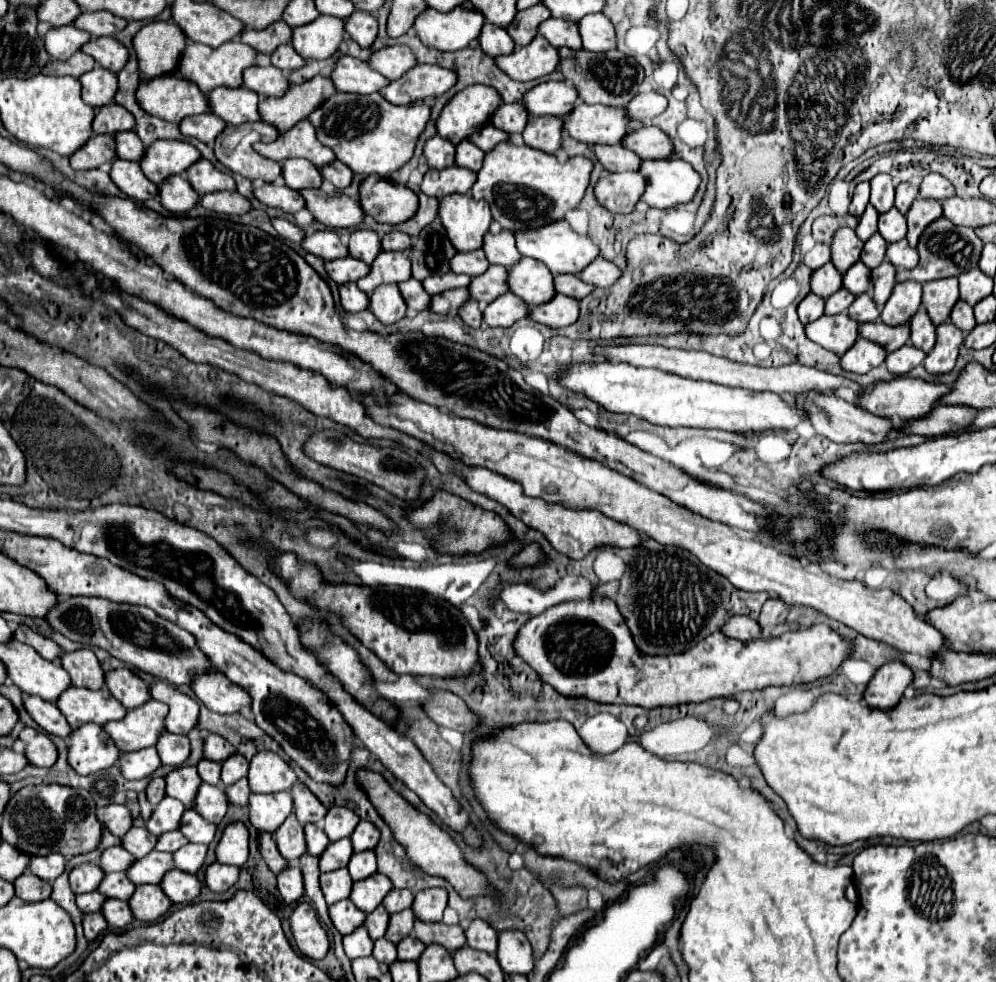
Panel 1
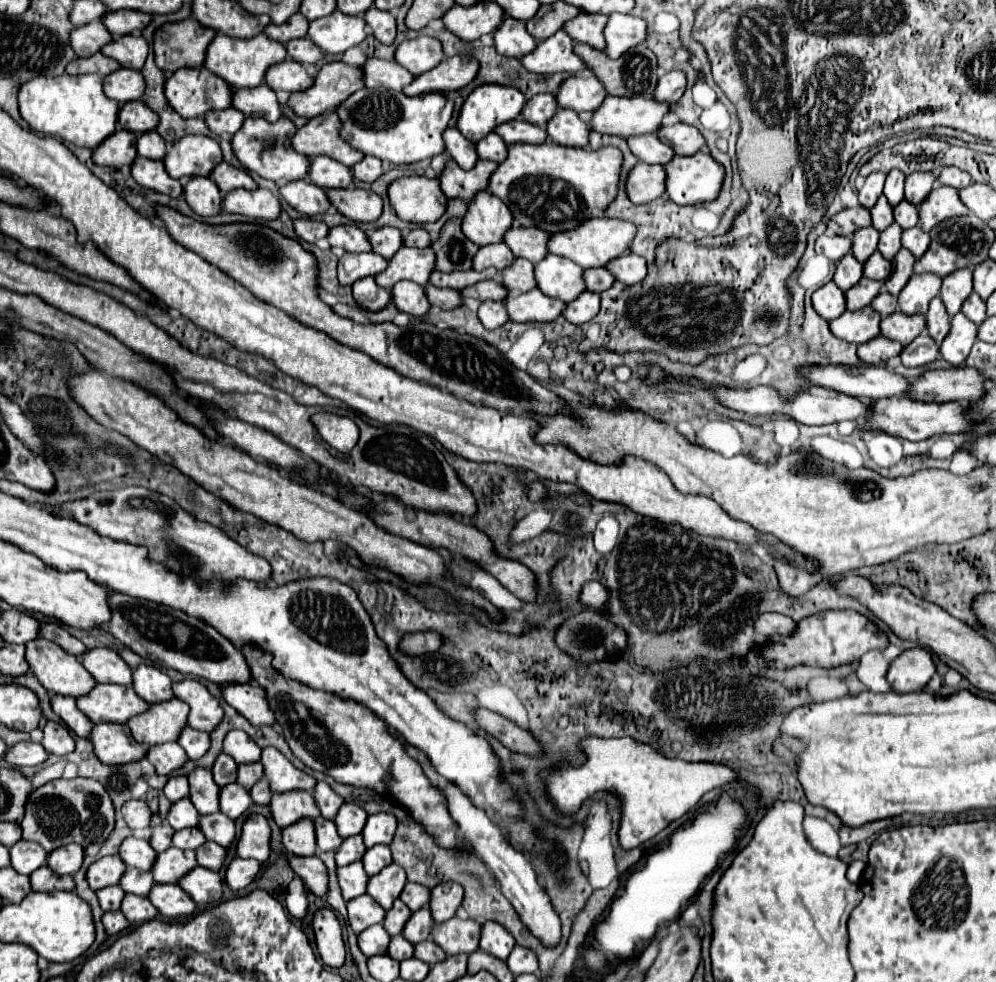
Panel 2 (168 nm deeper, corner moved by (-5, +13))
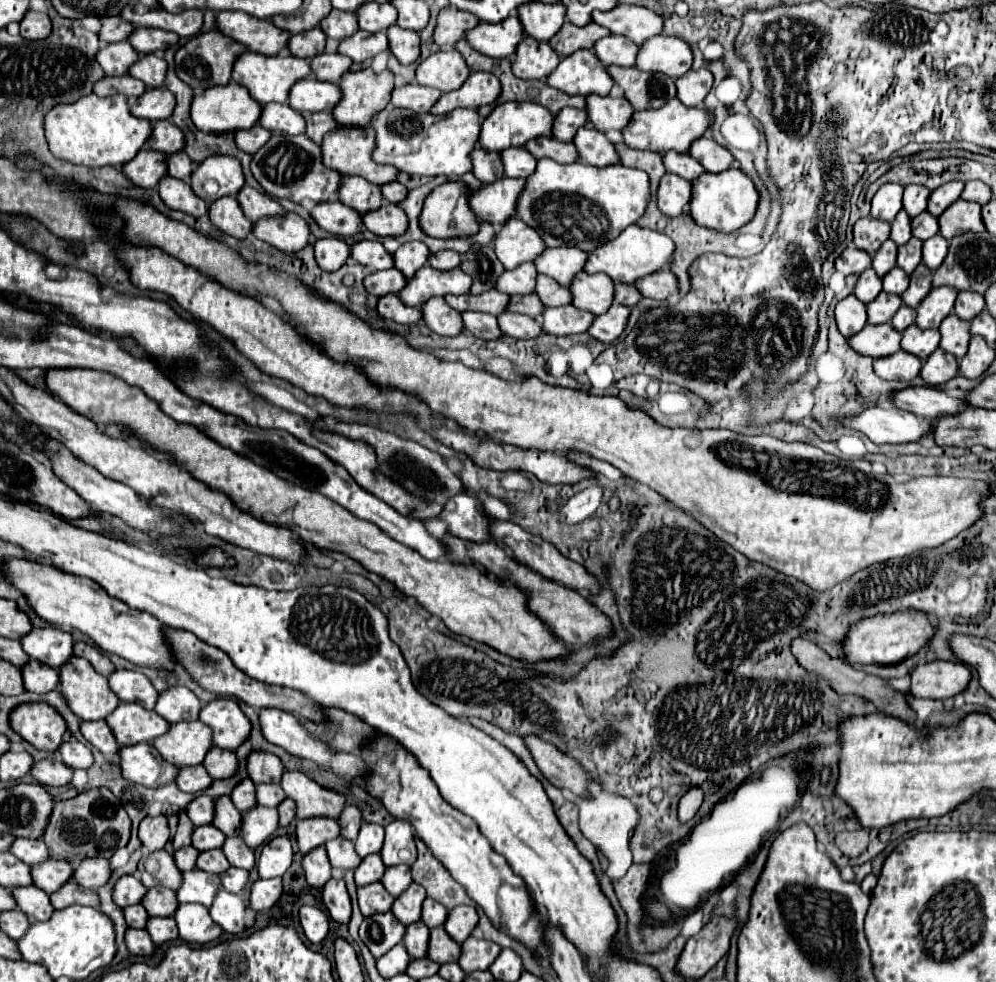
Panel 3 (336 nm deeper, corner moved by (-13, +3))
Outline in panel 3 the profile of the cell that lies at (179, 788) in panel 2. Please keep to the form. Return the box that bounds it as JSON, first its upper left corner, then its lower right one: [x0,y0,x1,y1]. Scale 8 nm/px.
[187,795,213,827]

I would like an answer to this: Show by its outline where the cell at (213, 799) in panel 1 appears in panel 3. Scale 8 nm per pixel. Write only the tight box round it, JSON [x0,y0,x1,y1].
[241,805,279,847]

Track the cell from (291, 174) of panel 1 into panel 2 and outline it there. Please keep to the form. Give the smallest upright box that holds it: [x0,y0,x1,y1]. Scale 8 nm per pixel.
[309,155,353,191]

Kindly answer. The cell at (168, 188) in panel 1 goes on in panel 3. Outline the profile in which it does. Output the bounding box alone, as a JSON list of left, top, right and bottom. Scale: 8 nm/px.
[209,197,251,239]

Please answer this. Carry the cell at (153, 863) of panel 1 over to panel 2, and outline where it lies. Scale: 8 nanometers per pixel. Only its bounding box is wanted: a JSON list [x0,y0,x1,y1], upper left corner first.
[151,847,197,883]

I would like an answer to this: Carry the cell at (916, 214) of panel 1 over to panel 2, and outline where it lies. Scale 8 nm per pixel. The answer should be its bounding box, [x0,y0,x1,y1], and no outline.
[919,185,969,231]

